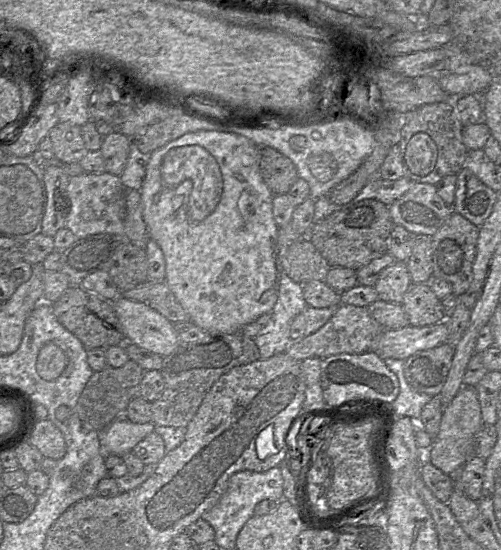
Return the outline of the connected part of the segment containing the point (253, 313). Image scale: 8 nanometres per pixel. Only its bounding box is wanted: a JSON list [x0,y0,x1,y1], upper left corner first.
[139,130,282,333]

